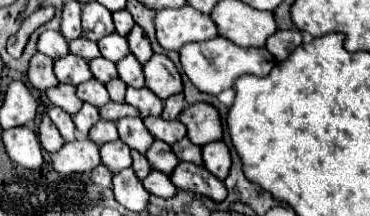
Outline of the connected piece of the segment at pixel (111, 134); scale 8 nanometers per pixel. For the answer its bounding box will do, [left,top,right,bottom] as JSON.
[89,120,117,144]

